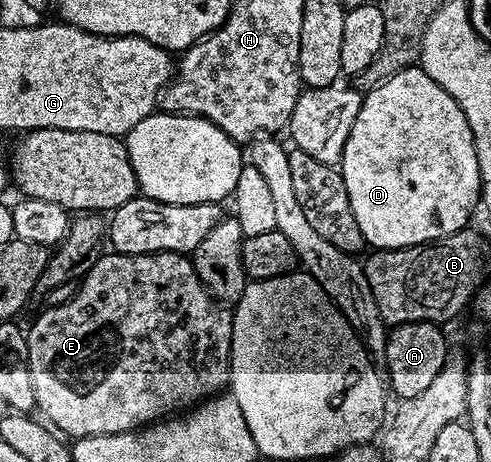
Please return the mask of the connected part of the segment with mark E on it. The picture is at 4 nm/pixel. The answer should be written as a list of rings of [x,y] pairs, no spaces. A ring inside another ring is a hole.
[[[136,254],[133,260],[128,262],[131,263],[124,268],[123,278],[95,278],[96,276],[91,276],[86,279],[87,310],[47,308],[44,314],[36,316],[31,330],[26,331],[29,368],[31,369],[38,413],[43,413],[42,417],[56,431],[62,432],[64,435],[71,434],[72,439],[101,436],[102,434],[120,434],[126,430],[137,430],[152,425],[168,416],[175,416],[190,407],[198,406],[200,402],[218,395],[231,380],[232,311],[216,302],[211,297],[211,293],[204,288],[193,268],[190,257],[185,254]]]

